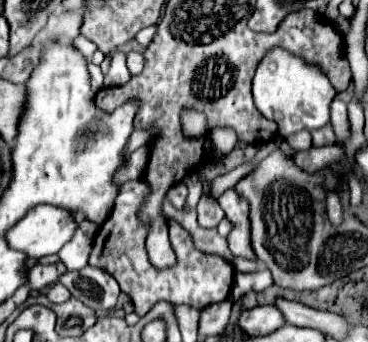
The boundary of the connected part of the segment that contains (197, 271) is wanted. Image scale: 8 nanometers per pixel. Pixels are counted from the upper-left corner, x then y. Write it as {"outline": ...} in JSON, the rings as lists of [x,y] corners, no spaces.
{"outline":[[[143,179],[125,181],[121,185],[109,219],[99,227],[93,239],[89,265],[101,267],[111,277],[115,277],[121,285],[121,291],[131,297],[137,313],[147,313],[157,301],[163,301],[163,299],[175,305],[191,305],[195,309],[205,309],[207,305],[225,301],[229,297],[231,283],[233,283],[233,267],[217,255],[199,253],[193,247],[191,235],[173,219],[167,221],[167,225],[169,225],[169,237],[171,237],[173,249],[177,253],[177,265],[163,271],[151,269],[151,265],[147,263],[147,251],[145,251],[145,237],[147,237],[149,225],[139,217],[139,211],[147,201],[147,197],[149,197],[149,185]]]}

